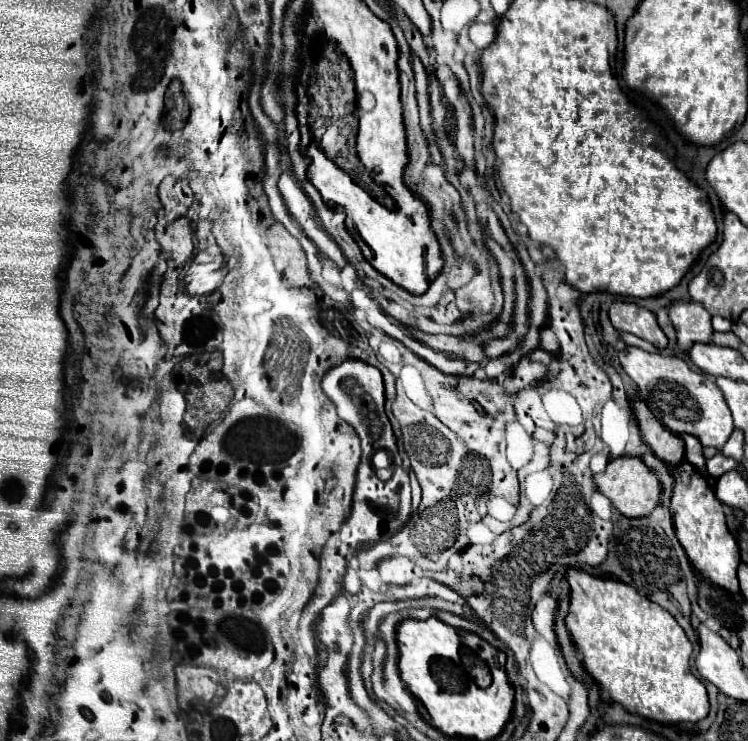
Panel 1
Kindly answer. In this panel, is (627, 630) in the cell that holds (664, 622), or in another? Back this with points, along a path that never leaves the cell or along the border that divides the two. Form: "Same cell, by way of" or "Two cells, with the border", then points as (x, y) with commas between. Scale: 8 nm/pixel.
Same cell, by way of (641, 626)

